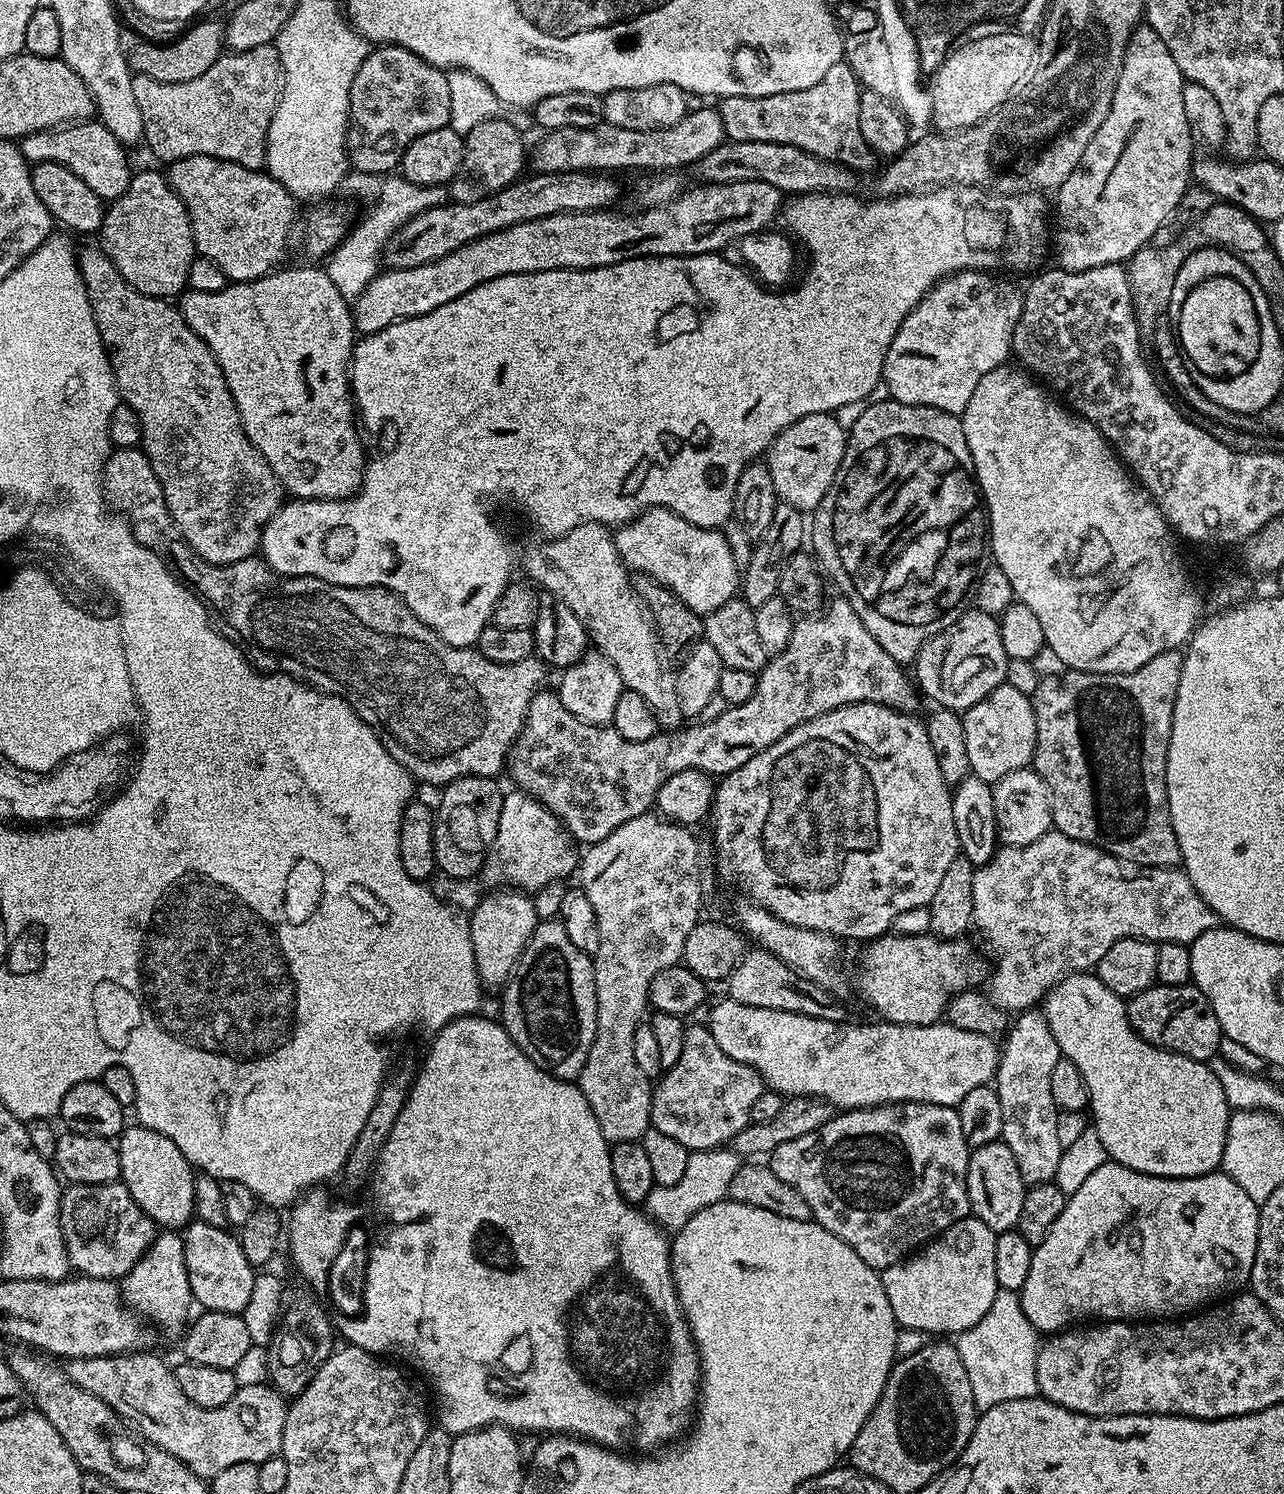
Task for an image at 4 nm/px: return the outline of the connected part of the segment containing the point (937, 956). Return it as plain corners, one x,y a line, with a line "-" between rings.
931,934
877,936
863,945
856,984
865,1002
874,1011
881,1012
884,1015
881,1017
889,1024
941,1023
953,996
975,989
986,980
983,958
966,941
964,938
941,940

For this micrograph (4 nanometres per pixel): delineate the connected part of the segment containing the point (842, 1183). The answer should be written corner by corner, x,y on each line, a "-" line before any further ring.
878,1104
875,1108
858,1108
855,1110
844,1110
833,1115
826,1126
818,1126
810,1134
802,1134
802,1138
794,1138
794,1142
782,1142
778,1150
774,1150
770,1157
770,1166
782,1182
794,1186
812,1211
812,1219
822,1225
830,1234
842,1238
866,1262
866,1266
877,1270
883,1270
894,1266
905,1256
917,1251
921,1246
933,1241
949,1228
954,1222
964,1220
971,1213
970,1198
966,1190
966,1174
968,1173
968,1158
970,1149
966,1138
962,1134
962,1122
959,1111
955,1107
947,1108
941,1104

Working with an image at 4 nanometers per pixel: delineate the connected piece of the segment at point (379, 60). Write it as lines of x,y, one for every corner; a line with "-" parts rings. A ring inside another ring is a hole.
376,46
358,66
348,107
348,158
358,171
391,173
410,142
430,130
449,127
450,86
445,69
436,68
413,52

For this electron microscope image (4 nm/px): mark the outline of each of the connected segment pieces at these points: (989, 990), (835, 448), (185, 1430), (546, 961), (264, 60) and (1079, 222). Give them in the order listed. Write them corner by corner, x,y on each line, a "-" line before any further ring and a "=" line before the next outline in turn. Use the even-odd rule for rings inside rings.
1055,830
1042,834
1042,838
1038,838
1038,842
1030,842
1026,846
1001,847
992,856
990,862
979,865
972,873
972,901
974,902
972,923
975,931
980,931
981,938
988,943
988,948
992,951
992,960
996,963
996,973
993,976
991,973
986,984
986,996
997,1008
1003,1008
1008,1014
1019,1014
1028,1009
1035,1009
1059,980
1065,980
1075,972
1095,969
1102,954
1106,954
1106,950
1110,950
1110,946
1114,946
1114,942
1118,942
1122,938
1138,938
1153,942
1169,940
1190,946
1199,936
1206,934
1206,930
1219,928
1222,924
1220,916
1214,914
1214,910
1210,910
1210,906
1206,906
1206,902
1200,897
1198,890
1194,890
1190,878
1179,867
1145,868
1139,864
1130,864
1119,860
1117,856
1112,856
1109,852
1105,852
1103,847
1078,842
1074,838
1066,838
1066,834
=
819,412
806,414
806,418
798,418
798,422
778,434
778,438
766,453
770,482
777,497
783,503
794,506
799,512
815,512
822,498
826,498
826,490
830,490
838,474
838,466
842,466
847,445
846,429
838,426
833,413
=
148,1350
139,1354
99,1356
67,1361
68,1376
82,1390
90,1390
94,1398
102,1398
143,1439
174,1454
178,1462
186,1462
194,1474
211,1478
226,1466
238,1462
261,1464
271,1456
281,1455
283,1426
288,1409
285,1397
267,1383
237,1387
234,1398
226,1406
203,1408
194,1406
182,1394
175,1371
167,1368
=
559,919
542,920
537,923
534,934
528,939
528,944
524,947
524,952
520,955
518,963
516,963
516,968
511,976
508,977
507,984
503,985
503,992
504,1001
500,1004
501,1017
499,1016
499,1019
502,1021
504,1029
508,1031
514,1043
544,1072
549,1072
558,1080
575,1081
579,1077
586,1058
590,1054
590,1046
596,1037
596,969
593,957
587,956
582,950
578,950
578,946
574,946
574,942
570,942
570,938
566,934
564,927
560,924
=
275,43
254,46
254,50
245,52
229,51
221,54
214,66
206,70
206,74
190,78
190,82
163,84
149,76
133,75
132,89
138,110
142,110
143,139
146,144
148,140
149,150
163,162
181,160
187,156
213,156
247,168
260,170
265,167
264,155
270,122
282,91
280,55
=
1147,26
1135,29
1124,55
1122,70
1118,74
1118,86
1114,90
1114,98
1110,102
1110,114
1106,114
1106,122
1102,122
1102,126
1098,126
1098,134
1094,134
1094,138
1090,138
1090,146
1086,146
1086,150
1082,154
1082,162
1078,162
1078,166
1074,166
1074,174
1070,174
1070,178
1066,178
1066,182
1062,182
1062,186
1055,189
1054,192
1054,197
1056,196
1055,263
1064,271
1081,272
1107,264
1124,264
1138,249
1145,247
1151,241
1154,230
1158,230
1158,226
1162,226
1162,222
1166,222
1166,218
1170,218
1170,210
1174,210
1174,206
1178,206
1182,194
1186,194
1192,180
1194,141
1190,122
1186,122
1186,109
1182,103
1182,90
1185,83
1184,75
1178,70
1178,62
1174,62
1174,54
1170,54
1170,50
1166,50
1166,42
1162,42
1162,38
1158,38
1156,31

